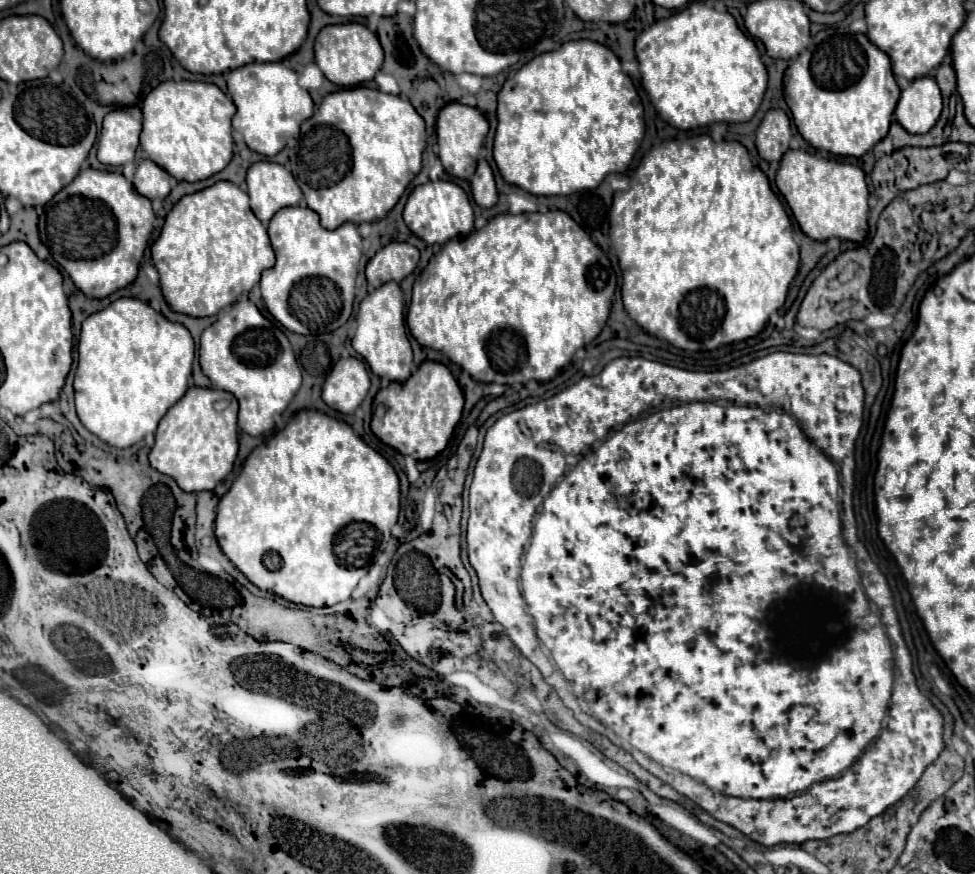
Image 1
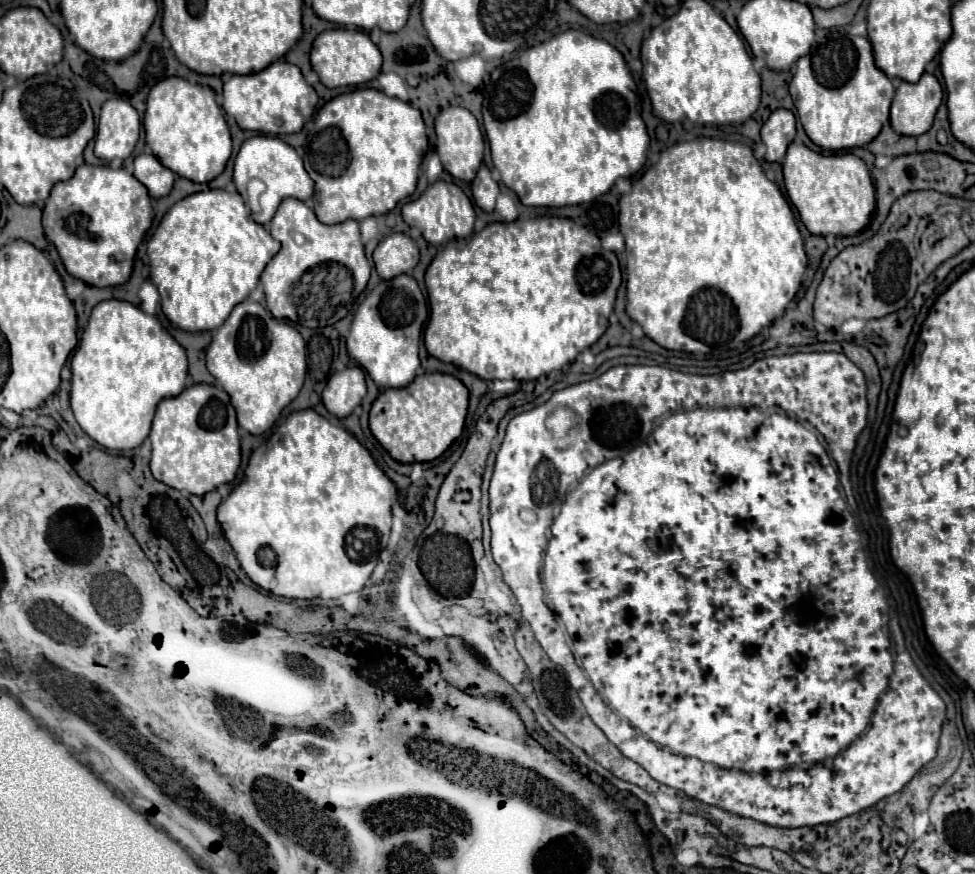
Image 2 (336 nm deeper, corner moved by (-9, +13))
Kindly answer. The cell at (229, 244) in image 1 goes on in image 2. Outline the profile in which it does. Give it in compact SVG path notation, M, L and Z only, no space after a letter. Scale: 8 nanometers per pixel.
M210 189L192 193L180 199L160 221L152 239L146 245L150 257L150 279L156 285L166 317L184 331L212 331L220 327L234 305L242 303L250 291L258 285L260 273L266 263L278 253L280 243L254 221L250 207L244 203L238 191L228 193L226 189Z

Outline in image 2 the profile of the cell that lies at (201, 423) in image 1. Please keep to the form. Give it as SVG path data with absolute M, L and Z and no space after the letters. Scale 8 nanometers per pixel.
M192 385L178 397L162 399L158 403L152 431L152 475L174 487L194 495L214 491L218 485L230 483L240 467L240 435L236 423L236 411L230 403L230 395L218 385Z

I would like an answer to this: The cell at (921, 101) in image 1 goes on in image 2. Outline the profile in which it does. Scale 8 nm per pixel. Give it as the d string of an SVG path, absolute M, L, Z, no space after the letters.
M924 73L918 83L902 81L890 107L890 123L900 135L922 135L932 127L942 103L942 87L932 73Z

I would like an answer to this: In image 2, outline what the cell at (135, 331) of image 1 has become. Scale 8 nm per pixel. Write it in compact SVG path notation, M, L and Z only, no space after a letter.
M102 301L92 309L88 327L82 333L80 345L72 357L72 391L70 407L78 425L102 447L122 451L142 445L148 437L156 405L166 397L176 397L184 391L188 379L188 359L184 347L160 325L156 315L144 313L128 301Z

